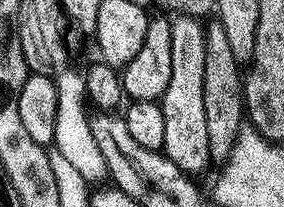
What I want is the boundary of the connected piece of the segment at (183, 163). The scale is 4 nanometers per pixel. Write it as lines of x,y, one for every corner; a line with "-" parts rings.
181,16
172,21
171,29
172,77
159,102
165,116
163,153
179,169
198,176
213,160
205,119
205,28
196,17

